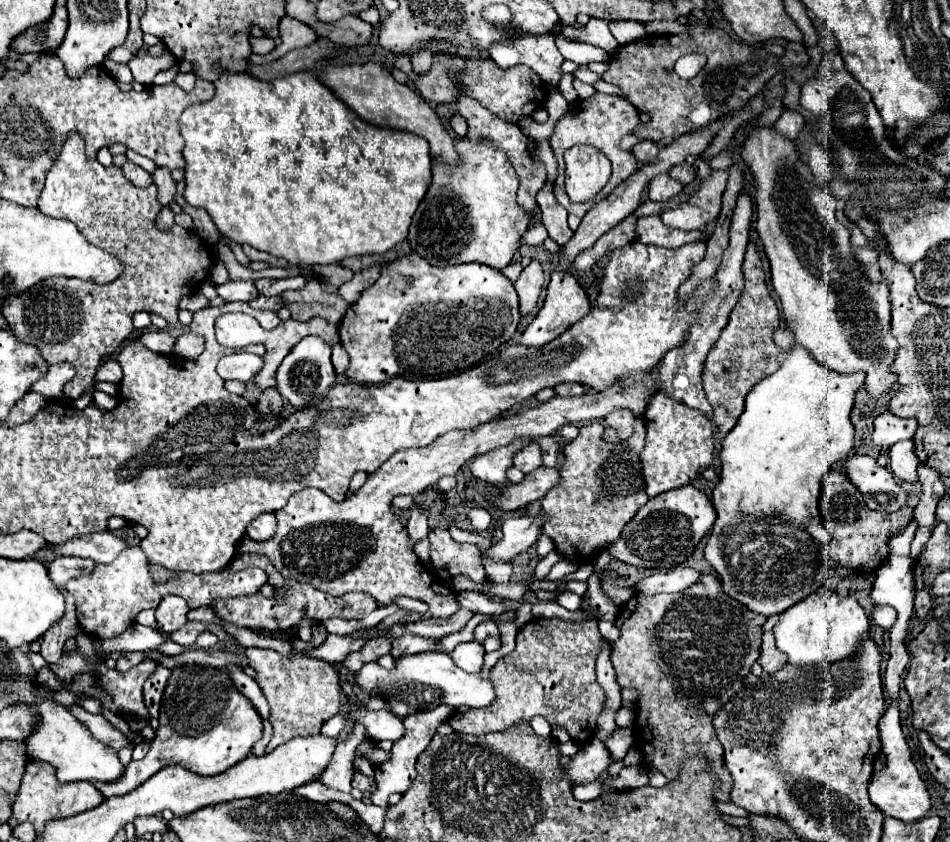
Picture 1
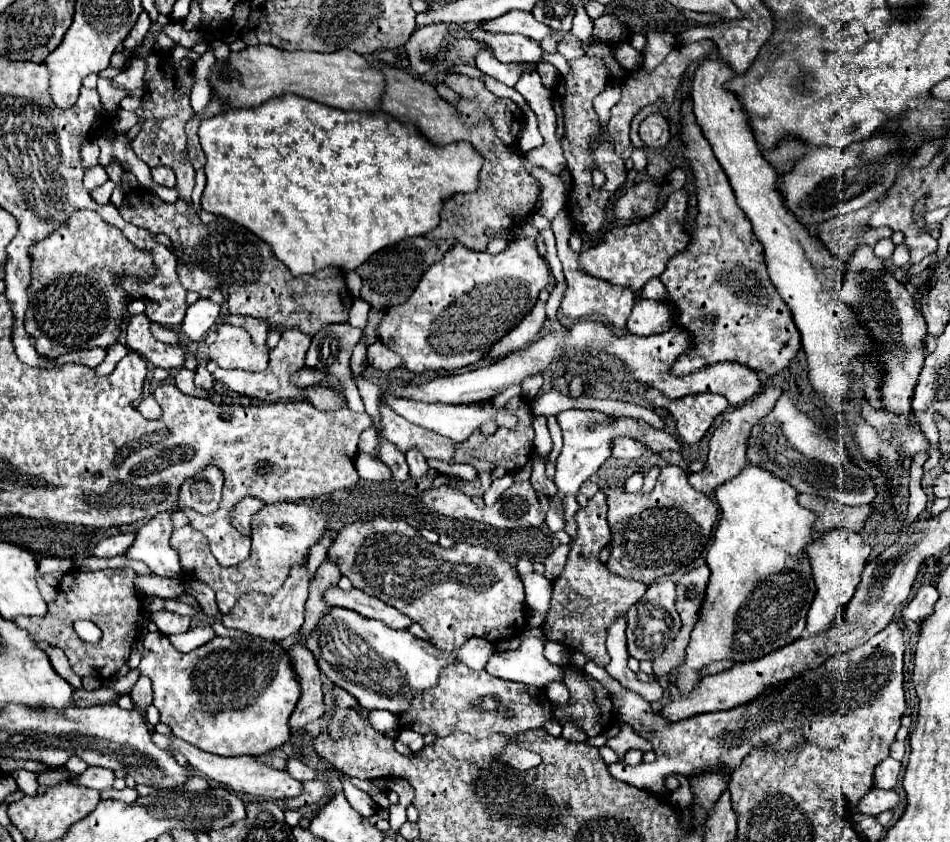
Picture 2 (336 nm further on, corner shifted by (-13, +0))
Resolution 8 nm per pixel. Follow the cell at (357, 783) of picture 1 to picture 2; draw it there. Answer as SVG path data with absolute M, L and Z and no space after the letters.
M313 780L313 782L303 782L305 790L301 796L285 800L287 808L301 808L301 806L311 806L319 802L327 792L329 792L329 782L327 780Z

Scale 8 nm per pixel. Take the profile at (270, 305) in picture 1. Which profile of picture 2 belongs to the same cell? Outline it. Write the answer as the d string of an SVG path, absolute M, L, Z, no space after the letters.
M227 314L223 320L227 324L245 328L251 334L255 344L265 344L267 332L269 332L269 324L265 324L265 320L257 320L257 318L251 318L251 316L233 316L233 314Z

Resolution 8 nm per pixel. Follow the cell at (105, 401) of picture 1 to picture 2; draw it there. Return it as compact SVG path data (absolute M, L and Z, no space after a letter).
M147 394L145 398L141 398L141 402L139 402L137 410L141 412L141 416L143 416L143 418L149 418L149 420L155 420L155 418L159 418L159 416L161 416L161 408L159 408L159 404L155 402L153 394Z

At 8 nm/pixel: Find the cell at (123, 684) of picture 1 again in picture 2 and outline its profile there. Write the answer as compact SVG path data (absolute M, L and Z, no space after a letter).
M141 676L137 680L137 684L133 686L131 694L129 694L135 702L135 706L143 712L151 702L153 702L153 690L151 690L151 684L149 684L149 678L147 676Z

